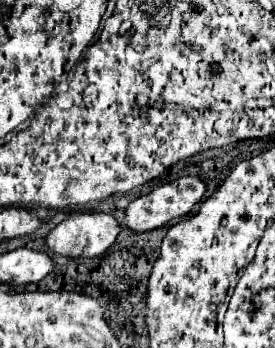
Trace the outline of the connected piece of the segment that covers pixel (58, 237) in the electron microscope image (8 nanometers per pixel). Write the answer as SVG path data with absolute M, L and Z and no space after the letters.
M78 214L50 230L46 246L56 256L94 258L114 244L118 232L120 224L110 214Z

